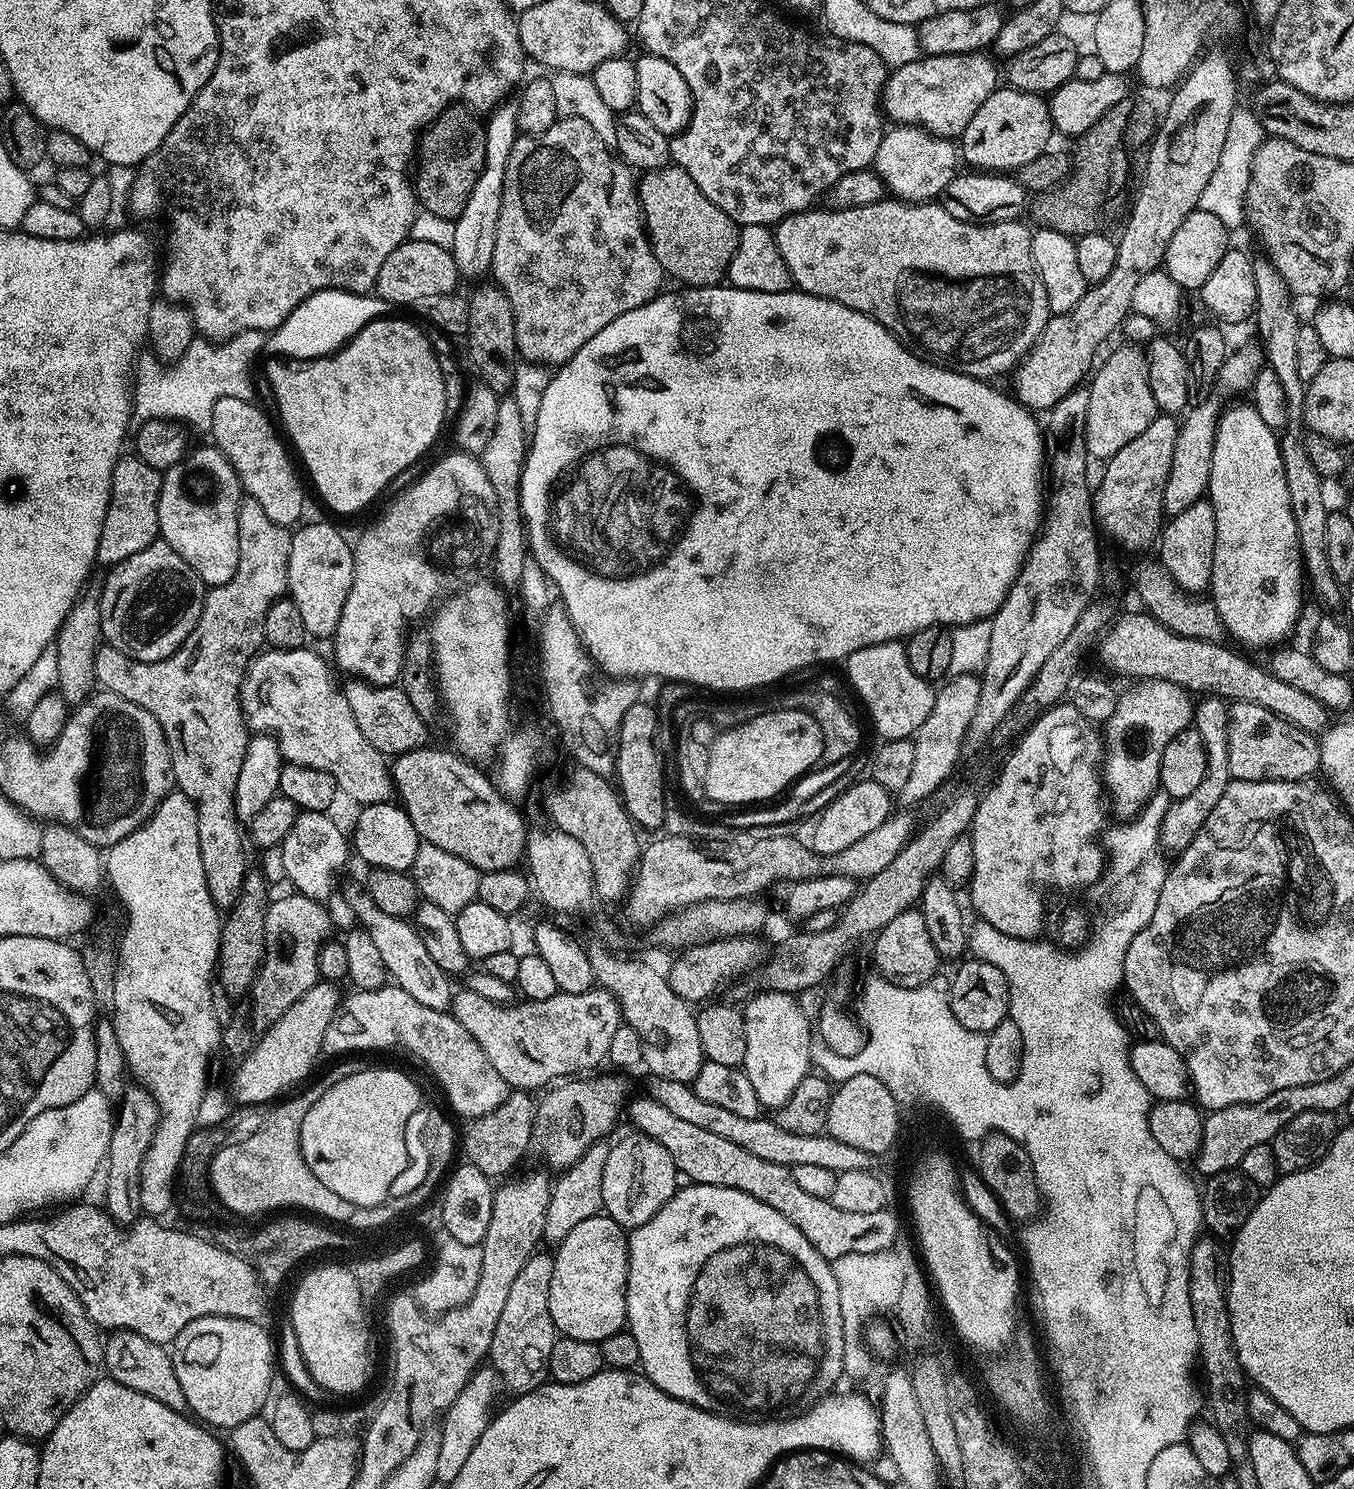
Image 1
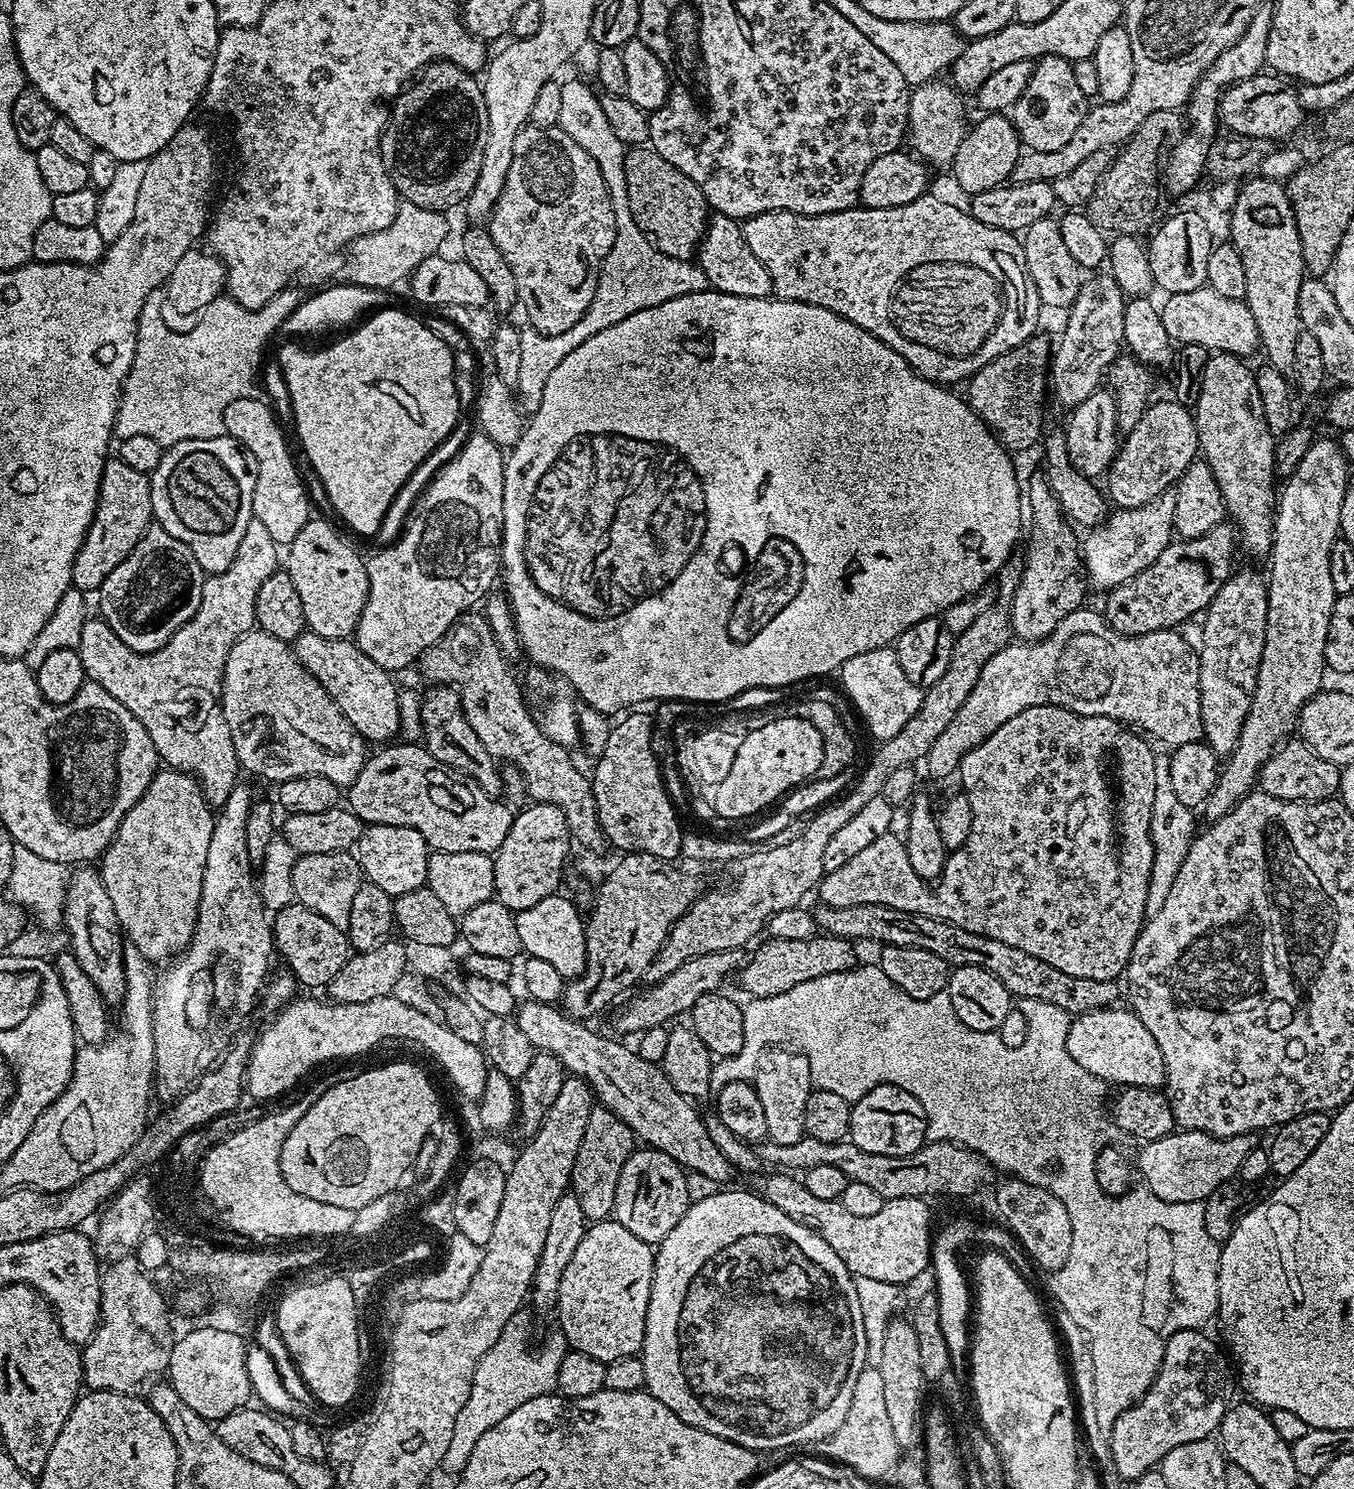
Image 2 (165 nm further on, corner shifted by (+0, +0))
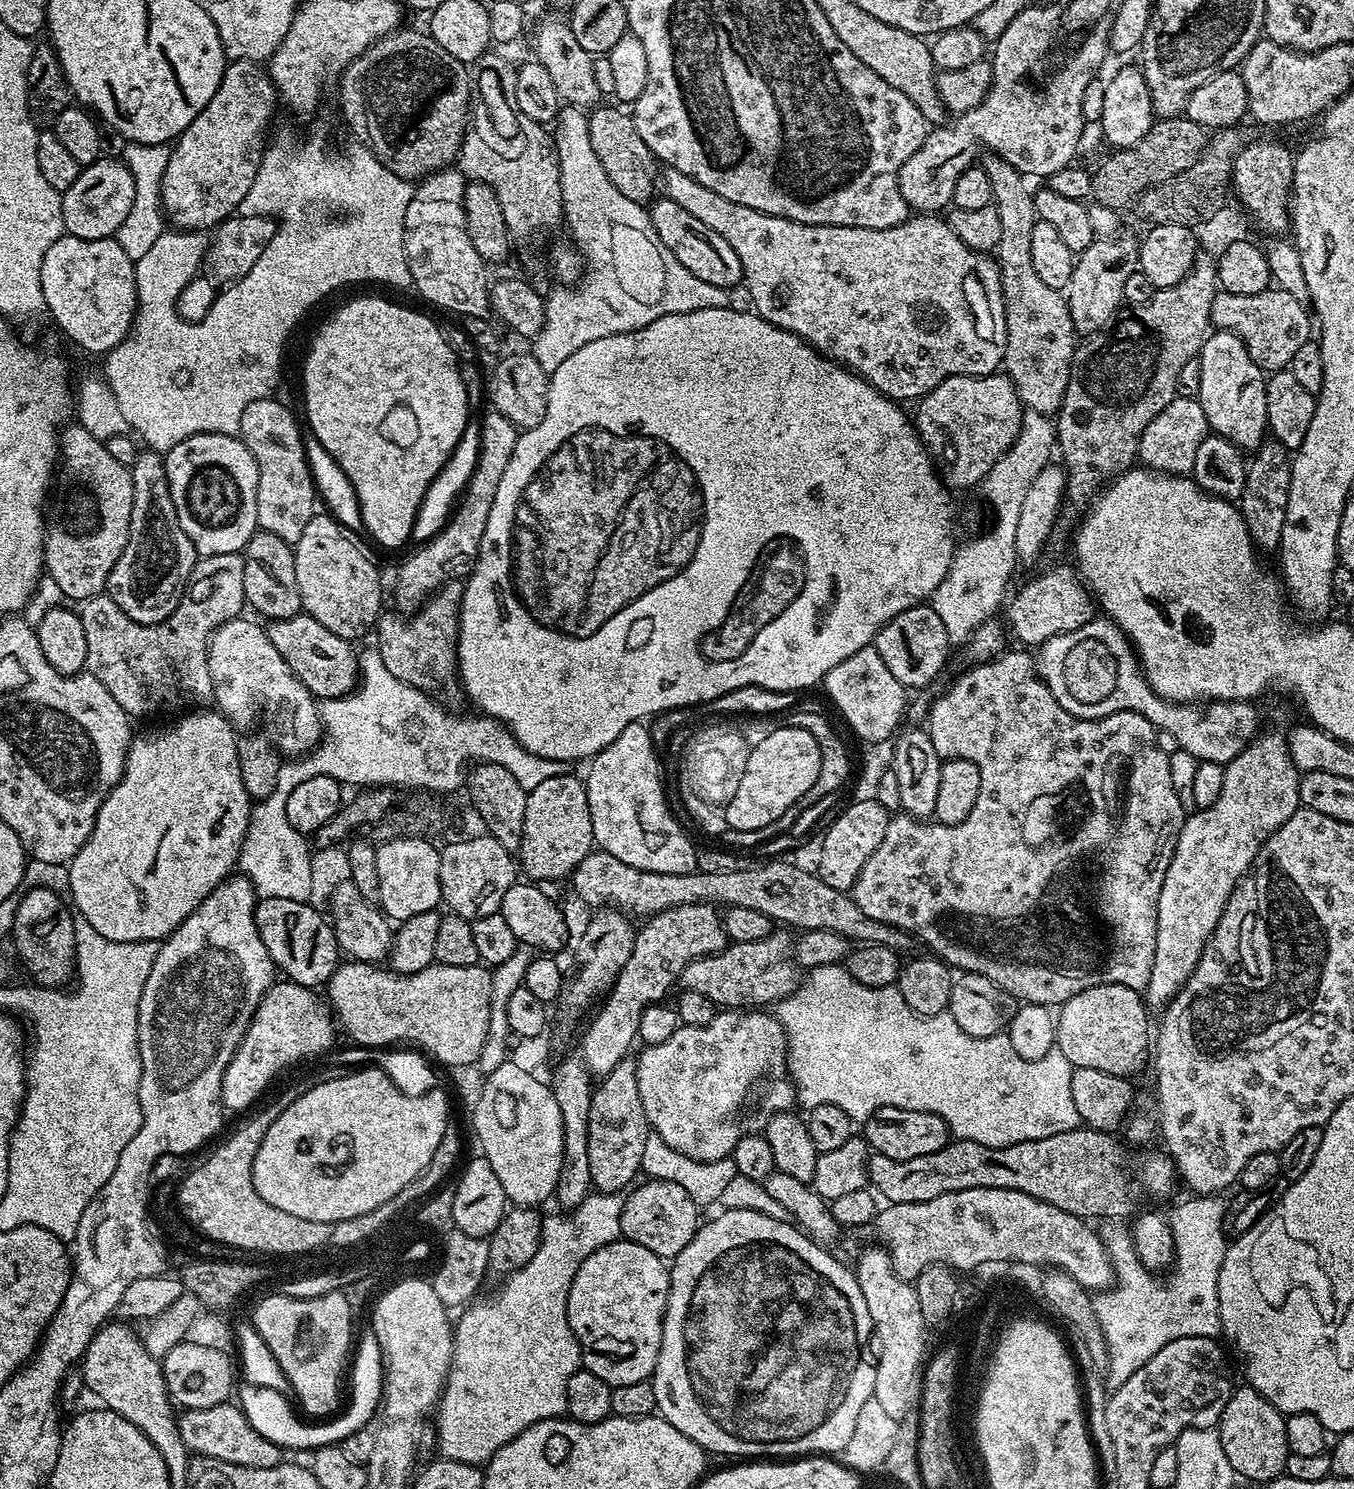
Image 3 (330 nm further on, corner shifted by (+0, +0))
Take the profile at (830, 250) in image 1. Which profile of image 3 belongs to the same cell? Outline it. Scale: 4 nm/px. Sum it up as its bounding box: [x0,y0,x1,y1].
[662,167,1006,402]

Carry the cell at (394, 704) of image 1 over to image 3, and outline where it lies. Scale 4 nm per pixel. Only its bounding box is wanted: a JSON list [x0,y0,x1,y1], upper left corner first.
[266,614,358,701]

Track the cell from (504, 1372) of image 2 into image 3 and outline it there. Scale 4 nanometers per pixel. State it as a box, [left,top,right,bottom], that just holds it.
[434,1192,625,1466]

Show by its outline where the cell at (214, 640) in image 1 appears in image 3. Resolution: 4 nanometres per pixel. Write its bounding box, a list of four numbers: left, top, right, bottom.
[79,552,245,718]

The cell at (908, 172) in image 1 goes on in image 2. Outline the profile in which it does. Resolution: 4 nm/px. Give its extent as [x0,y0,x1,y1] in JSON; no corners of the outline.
[906,78,969,169]

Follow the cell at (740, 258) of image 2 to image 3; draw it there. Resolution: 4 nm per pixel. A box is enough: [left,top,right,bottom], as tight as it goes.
[650,198,744,289]

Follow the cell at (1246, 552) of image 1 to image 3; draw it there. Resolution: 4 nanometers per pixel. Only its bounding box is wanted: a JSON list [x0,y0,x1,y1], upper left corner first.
[1198,330,1268,450]

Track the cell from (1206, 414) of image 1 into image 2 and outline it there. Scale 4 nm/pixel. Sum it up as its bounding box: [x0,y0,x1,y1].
[1082,491,1175,590]

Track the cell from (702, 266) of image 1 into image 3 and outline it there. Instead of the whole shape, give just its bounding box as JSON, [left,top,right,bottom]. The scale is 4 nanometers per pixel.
[588,107,658,205]

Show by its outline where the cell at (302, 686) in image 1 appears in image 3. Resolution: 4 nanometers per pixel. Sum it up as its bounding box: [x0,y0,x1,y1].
[208,619,322,757]

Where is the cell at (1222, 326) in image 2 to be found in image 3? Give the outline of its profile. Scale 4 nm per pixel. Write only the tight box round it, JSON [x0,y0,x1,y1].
[1210,286,1314,374]

